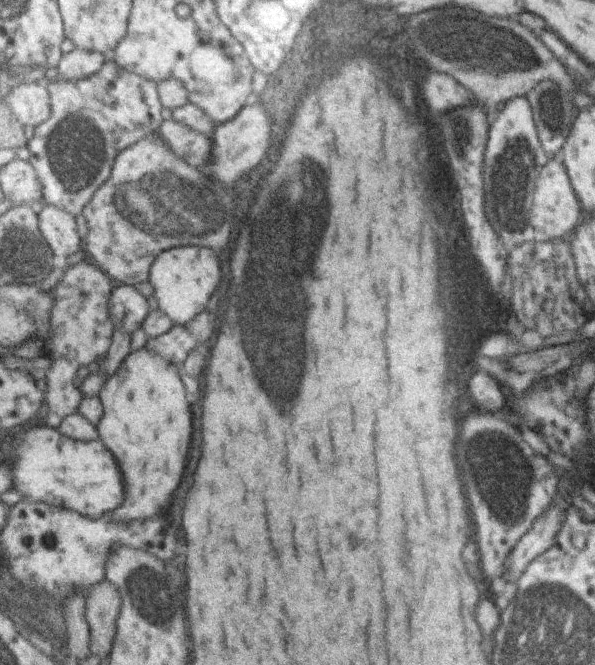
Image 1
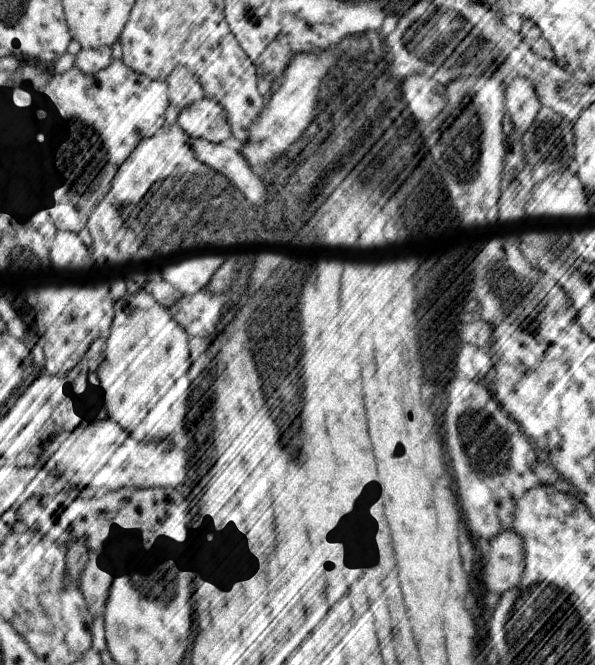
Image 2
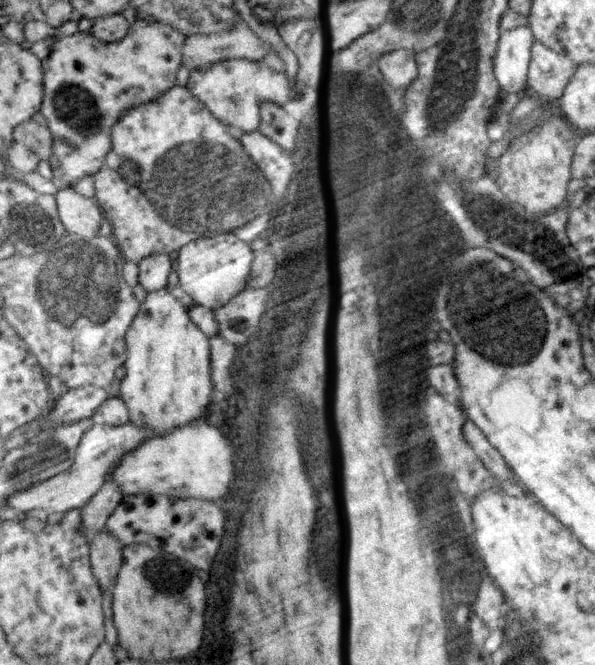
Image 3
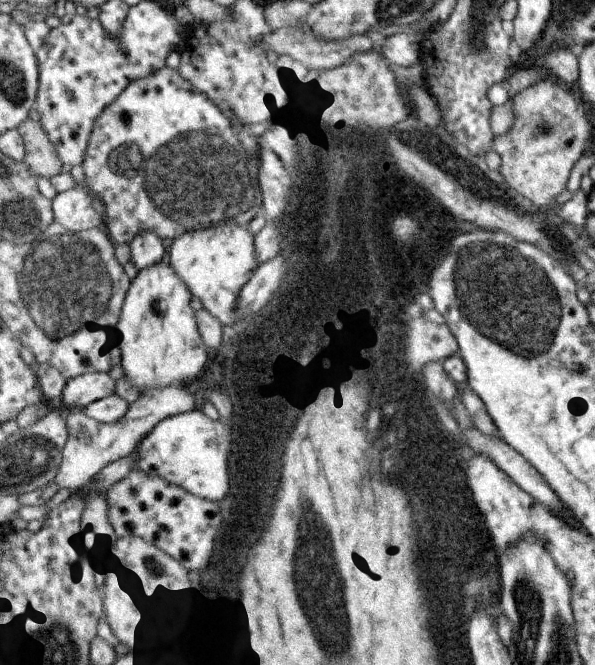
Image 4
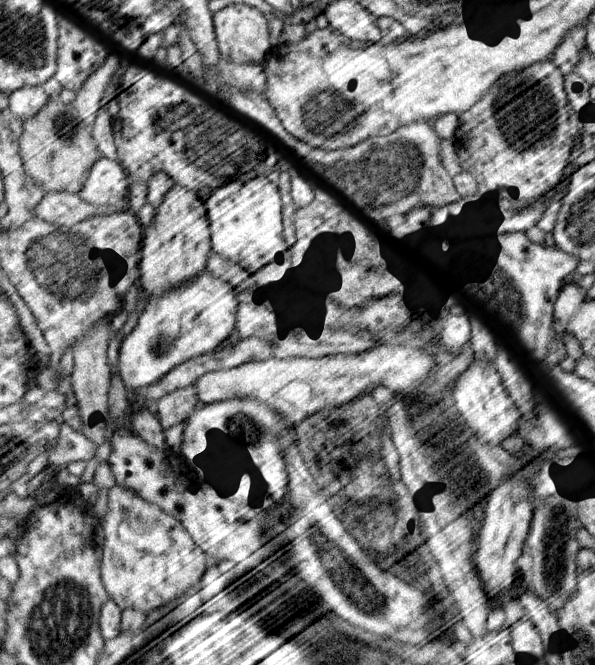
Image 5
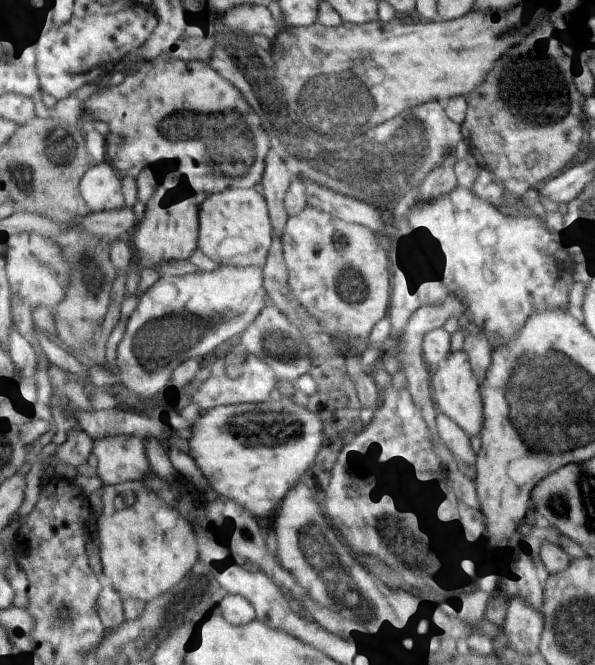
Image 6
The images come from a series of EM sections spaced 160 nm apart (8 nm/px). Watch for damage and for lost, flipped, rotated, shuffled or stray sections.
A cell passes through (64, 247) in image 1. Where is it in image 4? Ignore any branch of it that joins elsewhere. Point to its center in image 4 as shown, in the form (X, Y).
(74, 209)

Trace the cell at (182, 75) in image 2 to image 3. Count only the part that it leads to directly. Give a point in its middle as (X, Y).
(240, 43)

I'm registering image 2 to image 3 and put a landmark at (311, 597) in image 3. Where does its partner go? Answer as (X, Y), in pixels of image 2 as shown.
(292, 591)

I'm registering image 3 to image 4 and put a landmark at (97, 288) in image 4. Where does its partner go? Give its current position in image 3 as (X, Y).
(110, 287)

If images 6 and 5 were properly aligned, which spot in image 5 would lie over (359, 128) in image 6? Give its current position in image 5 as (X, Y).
(349, 140)

